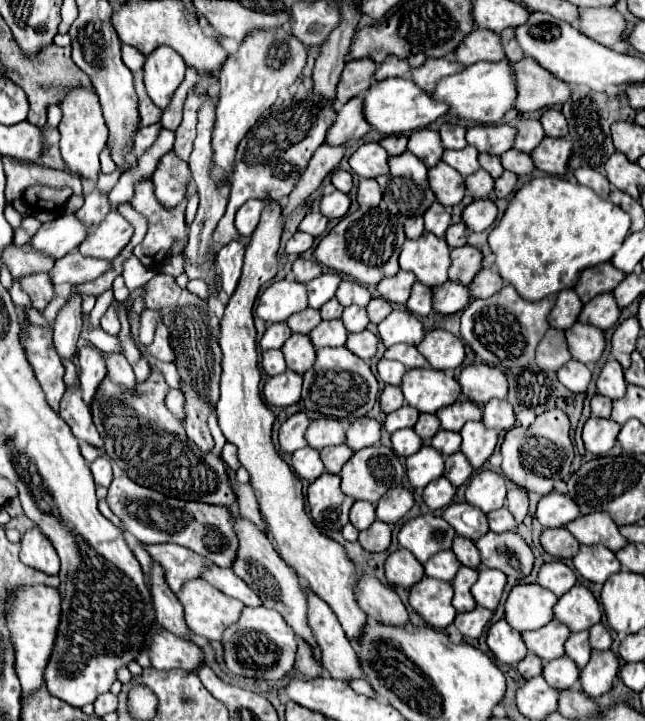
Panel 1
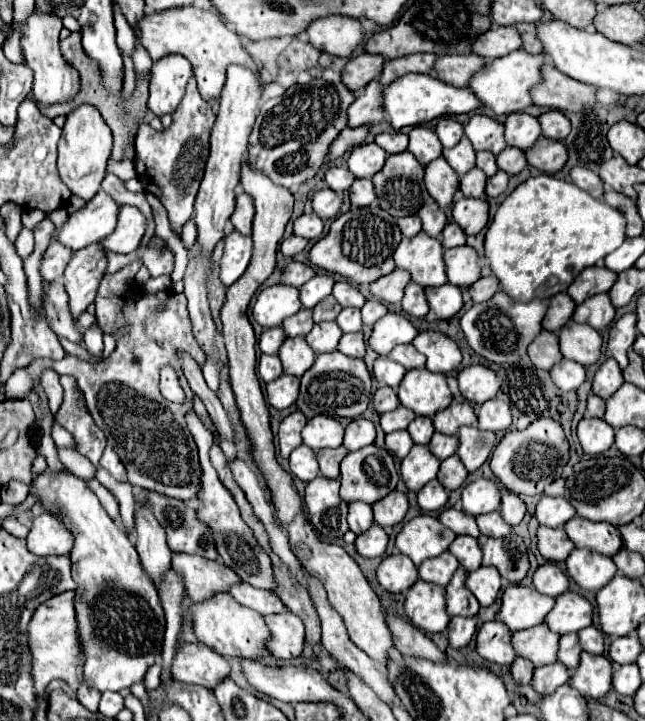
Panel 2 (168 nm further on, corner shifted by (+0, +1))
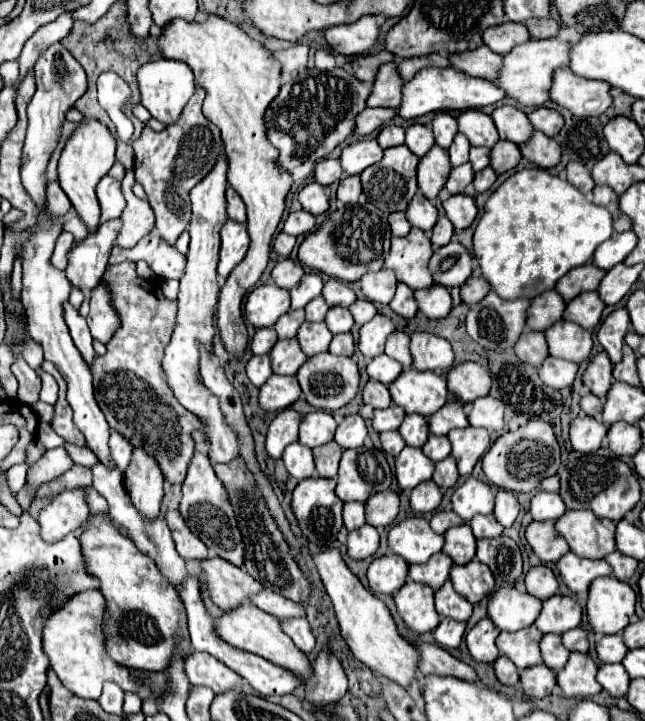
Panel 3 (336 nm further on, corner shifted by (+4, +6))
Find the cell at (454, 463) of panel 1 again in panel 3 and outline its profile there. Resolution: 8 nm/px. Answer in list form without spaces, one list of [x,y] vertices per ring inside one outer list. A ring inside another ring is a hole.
[[[447,456],[447,458],[441,460],[441,462],[437,462],[437,464],[435,464],[433,480],[435,480],[435,484],[437,484],[441,490],[447,490],[447,488],[455,486],[455,482],[459,480],[457,462],[455,462],[451,456]]]

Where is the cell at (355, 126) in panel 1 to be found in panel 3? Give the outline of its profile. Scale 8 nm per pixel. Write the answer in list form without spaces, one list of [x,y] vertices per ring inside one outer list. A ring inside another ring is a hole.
[[[395,62],[379,66],[377,78],[373,82],[373,90],[367,98],[369,108],[397,108],[401,100],[403,80],[397,74]]]

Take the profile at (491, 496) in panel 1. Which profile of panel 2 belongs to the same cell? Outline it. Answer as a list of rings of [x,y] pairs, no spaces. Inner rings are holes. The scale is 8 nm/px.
[[[479,477],[477,481],[469,483],[463,489],[461,501],[463,501],[465,515],[477,517],[477,515],[491,513],[491,511],[499,509],[499,505],[501,505],[501,491],[499,491],[499,487],[493,481]]]

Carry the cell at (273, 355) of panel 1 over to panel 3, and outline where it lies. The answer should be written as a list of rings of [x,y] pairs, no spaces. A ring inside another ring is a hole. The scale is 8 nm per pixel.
[[[265,354],[265,356],[253,356],[247,362],[247,376],[249,376],[249,380],[255,386],[261,386],[271,374],[273,374],[273,370],[271,370],[271,358],[269,358],[269,354]]]

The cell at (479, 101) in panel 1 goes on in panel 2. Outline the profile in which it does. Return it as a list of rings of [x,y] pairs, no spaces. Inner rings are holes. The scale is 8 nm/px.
[[[517,49],[505,57],[499,57],[487,63],[487,67],[471,79],[469,89],[485,103],[485,107],[493,109],[497,115],[509,115],[515,111],[523,111],[533,105],[531,89],[543,81],[541,79],[543,63],[545,63],[545,55],[531,55],[523,49]]]

